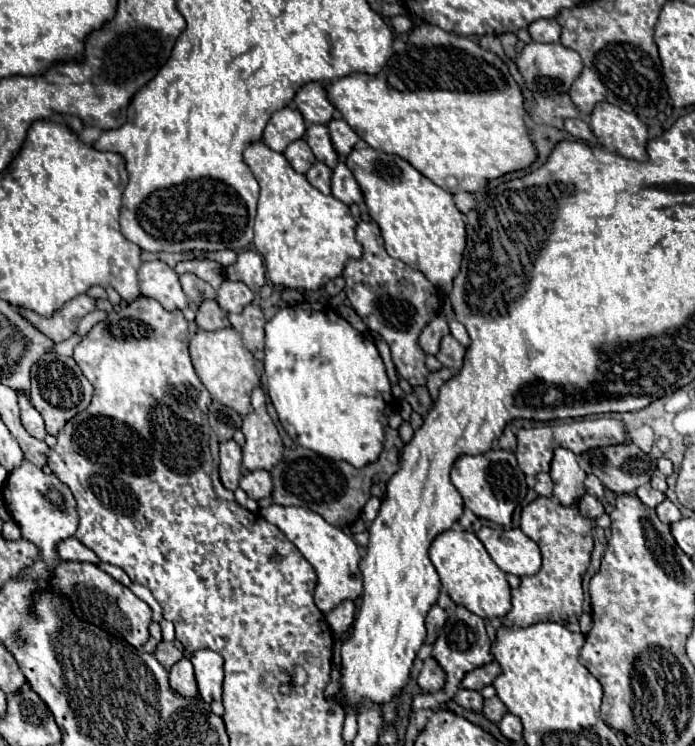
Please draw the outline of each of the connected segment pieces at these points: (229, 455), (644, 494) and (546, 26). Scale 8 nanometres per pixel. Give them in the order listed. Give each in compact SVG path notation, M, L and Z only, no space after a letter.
M233 439L227 443L221 443L219 457L221 457L221 463L219 463L221 483L225 485L225 489L235 491L241 479L241 447Z
M643 485L643 487L639 487L635 493L637 493L637 497L639 497L647 507L657 507L659 503L665 501L665 493L653 489L651 485Z
M539 19L533 21L527 31L535 43L557 43L561 25L557 23L557 19Z

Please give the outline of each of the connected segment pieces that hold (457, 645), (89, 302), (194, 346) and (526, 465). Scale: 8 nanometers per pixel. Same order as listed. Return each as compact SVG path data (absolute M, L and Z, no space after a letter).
M457 605L455 613L447 619L443 631L439 633L439 637L437 637L437 641L435 641L435 645L433 645L433 657L439 661L439 665L441 665L441 667L445 669L445 673L447 673L445 685L443 685L443 689L441 689L439 693L421 693L416 696L411 704L412 711L420 709L433 710L438 708L441 704L444 704L445 701L453 699L453 695L457 693L459 683L461 683L461 679L463 679L465 673L469 673L469 671L473 671L473 669L477 669L477 667L487 665L487 663L493 661L489 649L491 649L491 641L489 641L489 637L487 637L487 633L485 633L485 623L483 623L483 619L481 619L479 615L467 611L463 605Z
M79 295L75 299L71 299L69 303L65 303L51 319L45 319L33 311L21 309L23 317L29 319L41 333L45 333L47 337L51 337L55 343L69 339L73 333L77 333L77 323L91 311L95 311L97 307L97 299L89 297L89 295Z
M225 327L219 331L197 331L189 343L193 367L201 379L201 383L207 387L211 397L231 409L235 409L239 415L251 413L251 389L259 385L259 373L255 367L255 357L249 349L245 349L241 335L233 327Z
M599 417L599 419L581 419L581 421L555 421L555 423L541 425L541 427L519 429L517 441L519 445L517 445L515 457L519 459L519 469L525 475L537 475L541 471L549 471L553 451L557 447L565 447L565 449L571 449L575 455L581 455L593 447L625 443L627 437L625 437L625 425L621 421L611 419L611 417Z

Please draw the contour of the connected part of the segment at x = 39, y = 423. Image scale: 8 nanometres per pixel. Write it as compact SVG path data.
M19 395L19 409L21 409L21 423L23 427L35 437L35 439L45 439L45 425L41 413L35 411L35 407L29 403L25 395Z

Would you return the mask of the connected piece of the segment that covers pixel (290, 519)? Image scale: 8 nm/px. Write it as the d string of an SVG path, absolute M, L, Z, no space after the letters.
M271 503L267 509L261 509L261 515L271 523L277 525L285 537L295 543L295 547L301 551L301 555L315 567L317 571L317 589L315 589L315 605L329 613L335 605L339 605L345 599L357 599L363 591L363 579L359 571L359 547L355 541L343 533L341 529L329 525L319 513L305 509L305 507L283 507L277 503Z

